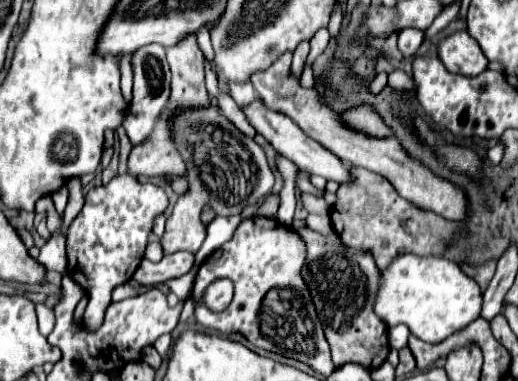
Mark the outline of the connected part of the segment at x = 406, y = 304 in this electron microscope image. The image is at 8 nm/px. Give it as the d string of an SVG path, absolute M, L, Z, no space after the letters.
M404 254L386 270L382 270L374 310L390 328L406 324L416 338L438 344L444 338L464 330L468 322L474 322L480 316L480 306L482 288L474 278L466 276L456 262L448 258L422 258L416 254Z

